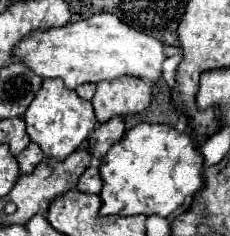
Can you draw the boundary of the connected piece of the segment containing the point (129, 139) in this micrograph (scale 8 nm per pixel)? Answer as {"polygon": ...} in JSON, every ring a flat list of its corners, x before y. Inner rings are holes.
{"polygon":[[138,124,116,142,100,162,100,170,92,164,78,182,80,192,100,194,100,214,174,214,188,196,204,188,204,158,188,132,178,132,168,124],[104,182,104,188,102,188],[102,190,102,192,100,192]]}

